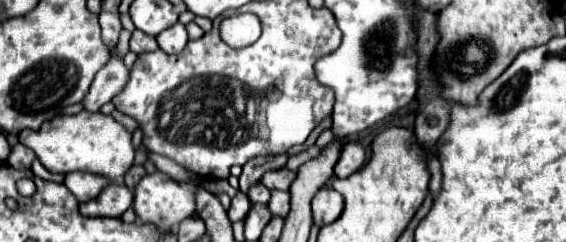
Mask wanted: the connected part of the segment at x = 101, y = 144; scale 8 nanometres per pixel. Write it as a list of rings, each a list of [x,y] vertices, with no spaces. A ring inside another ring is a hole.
[[[82,111],[78,115],[58,115],[44,123],[38,131],[22,131],[20,143],[36,153],[40,163],[52,173],[86,171],[92,175],[120,181],[134,163],[132,133],[112,115]]]

